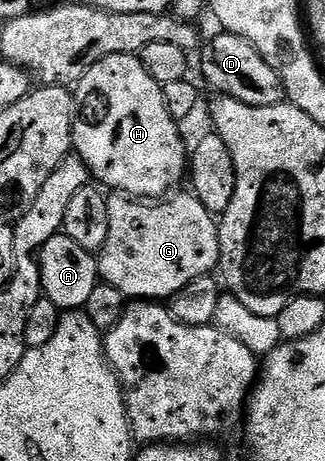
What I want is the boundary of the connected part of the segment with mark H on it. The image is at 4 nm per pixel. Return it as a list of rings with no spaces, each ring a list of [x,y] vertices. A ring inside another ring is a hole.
[[[130,53],[110,55],[94,63],[94,67],[90,67],[90,71],[86,71],[86,75],[75,86],[74,96],[78,116],[72,128],[72,148],[75,156],[84,160],[89,174],[101,186],[133,199],[160,199],[171,194],[183,177],[185,180],[190,169],[189,146],[184,146],[181,126],[170,115],[170,111],[166,111],[163,88],[152,78],[150,71],[146,71],[139,56]]]

